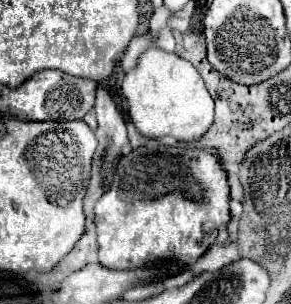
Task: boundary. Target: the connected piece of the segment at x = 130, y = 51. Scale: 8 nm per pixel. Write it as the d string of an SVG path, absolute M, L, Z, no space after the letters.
M139 35L139 37L133 37L133 39L131 39L131 43L129 43L127 51L125 51L125 57L121 59L121 69L123 69L125 73L137 65L139 55L147 49L149 41L151 41L149 35Z

